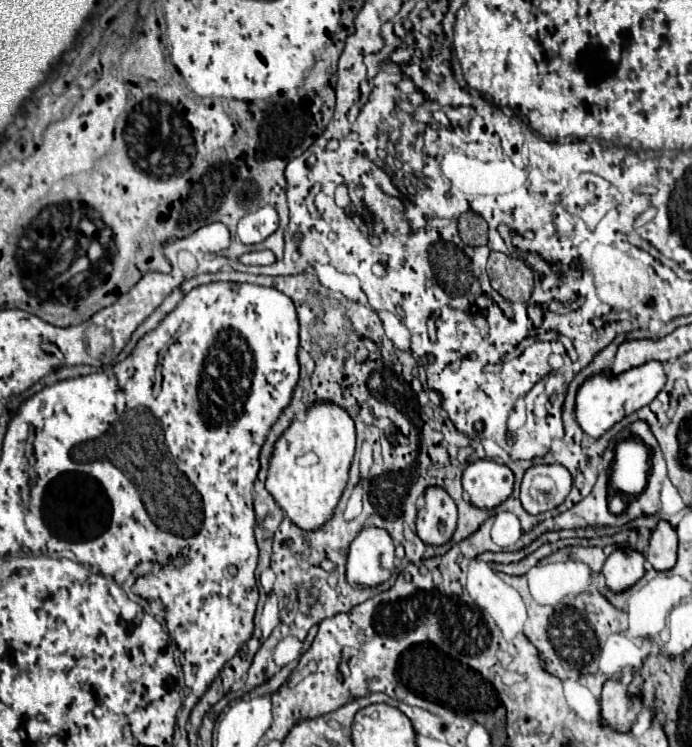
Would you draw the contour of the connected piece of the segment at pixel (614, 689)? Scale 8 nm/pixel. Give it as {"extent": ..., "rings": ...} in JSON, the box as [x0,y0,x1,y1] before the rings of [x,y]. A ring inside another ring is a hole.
{"extent":[602,679,642,731],"rings":[[[608,679],[602,689],[602,719],[618,731],[628,731],[642,709],[642,699],[638,695],[630,697],[622,681]]]}

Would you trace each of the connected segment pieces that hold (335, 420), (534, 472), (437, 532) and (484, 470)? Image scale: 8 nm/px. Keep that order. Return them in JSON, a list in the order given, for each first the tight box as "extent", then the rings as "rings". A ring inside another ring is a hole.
[{"extent":[266,401,356,531],"rings":[[[322,401],[296,417],[280,435],[268,465],[266,489],[272,493],[284,513],[304,531],[314,531],[330,519],[346,483],[348,469],[354,457],[356,431],[354,421],[346,409],[336,403]]]},{"extent":[522,465,572,515],"rings":[[[532,465],[522,479],[522,505],[528,513],[536,515],[558,507],[572,489],[572,475],[566,467]]]},{"extent":[416,487,456,545],"rings":[[[428,487],[424,491],[424,507],[418,509],[416,533],[424,543],[442,545],[450,541],[456,529],[456,503],[442,487]]]},{"extent":[462,459,514,507],"rings":[[[476,459],[466,465],[462,475],[462,487],[476,507],[496,507],[510,497],[514,475],[510,467],[492,459]]]}]

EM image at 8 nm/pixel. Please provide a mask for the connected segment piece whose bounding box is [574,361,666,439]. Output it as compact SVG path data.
M648 361L640 367L632 367L620 375L614 375L612 371L604 371L598 375L588 377L578 393L576 393L576 423L582 427L582 431L594 439L604 435L614 423L624 419L626 415L638 411L640 407L648 405L664 387L666 383L666 371L662 361Z

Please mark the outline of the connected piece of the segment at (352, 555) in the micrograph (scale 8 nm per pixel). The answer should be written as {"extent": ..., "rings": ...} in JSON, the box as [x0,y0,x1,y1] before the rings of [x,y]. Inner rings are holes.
{"extent":[346,527,394,585],"rings":[[[366,527],[350,545],[346,579],[350,583],[378,585],[394,571],[394,543],[386,529]]]}

